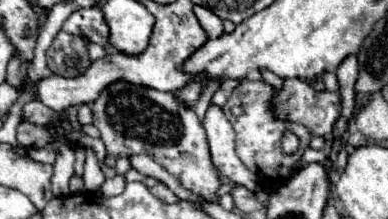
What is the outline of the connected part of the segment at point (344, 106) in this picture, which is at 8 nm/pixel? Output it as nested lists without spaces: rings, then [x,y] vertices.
[[[349,55],[339,67],[337,67],[337,81],[339,81],[339,93],[341,93],[341,115],[337,123],[333,125],[333,133],[327,139],[327,143],[339,141],[343,133],[347,131],[347,123],[353,117],[355,109],[355,81],[357,81],[357,69],[359,63],[355,55]]]

